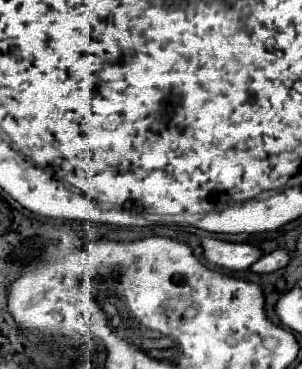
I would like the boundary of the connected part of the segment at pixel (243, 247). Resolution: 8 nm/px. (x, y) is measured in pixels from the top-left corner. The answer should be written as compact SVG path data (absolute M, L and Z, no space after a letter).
M203 238L201 244L205 250L205 258L209 262L223 266L227 270L233 270L233 272L247 270L263 256L261 248L247 242L237 244L237 242L227 242L219 238Z

